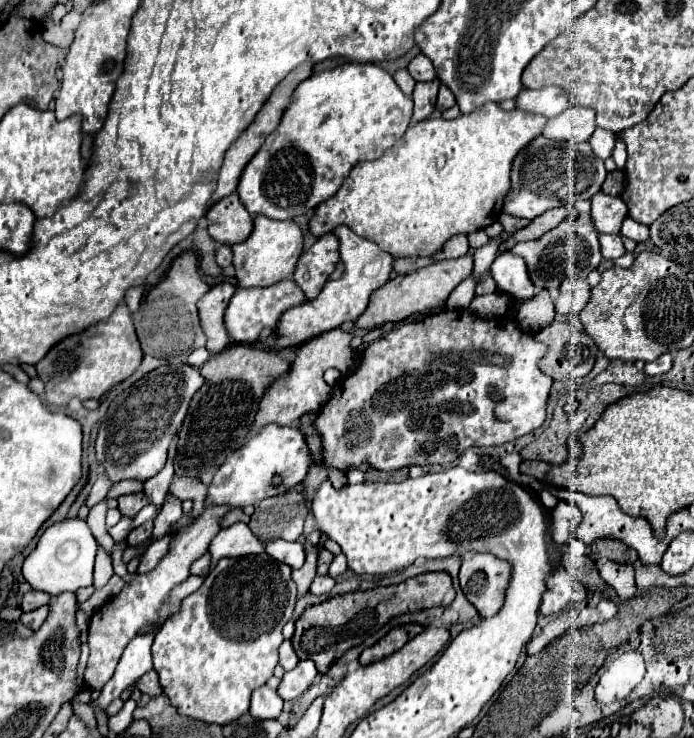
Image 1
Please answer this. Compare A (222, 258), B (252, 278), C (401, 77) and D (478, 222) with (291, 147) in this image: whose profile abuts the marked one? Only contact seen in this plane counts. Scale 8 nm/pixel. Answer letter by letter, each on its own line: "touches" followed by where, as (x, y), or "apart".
A: apart
B: touches (272, 218)
C: touches (399, 87)
D: touches (356, 164)

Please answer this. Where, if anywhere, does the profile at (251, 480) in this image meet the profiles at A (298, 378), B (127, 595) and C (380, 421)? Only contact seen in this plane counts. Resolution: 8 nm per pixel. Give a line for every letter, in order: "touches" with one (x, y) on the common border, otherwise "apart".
A: touches (277, 424)
B: touches (219, 504)
C: touches (307, 473)

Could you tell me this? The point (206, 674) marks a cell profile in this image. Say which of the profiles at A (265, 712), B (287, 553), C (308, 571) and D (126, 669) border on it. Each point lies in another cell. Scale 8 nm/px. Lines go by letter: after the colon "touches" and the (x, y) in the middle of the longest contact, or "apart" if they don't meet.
A: touches (251, 695)
B: touches (278, 560)
C: touches (294, 583)
D: touches (151, 650)

